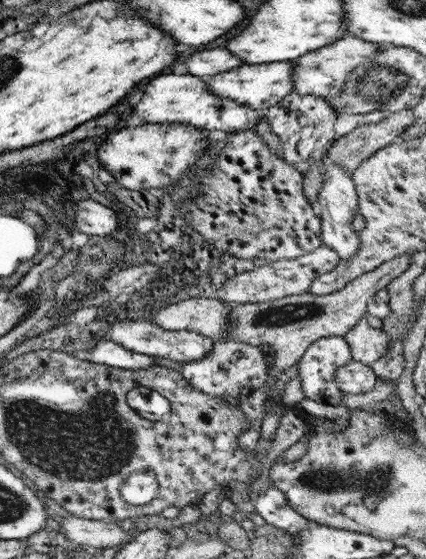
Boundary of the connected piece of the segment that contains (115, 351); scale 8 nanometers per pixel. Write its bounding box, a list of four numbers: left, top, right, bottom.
[78,338,156,370]

